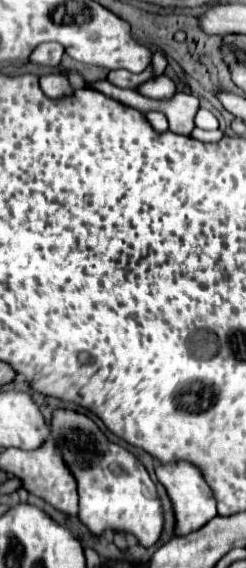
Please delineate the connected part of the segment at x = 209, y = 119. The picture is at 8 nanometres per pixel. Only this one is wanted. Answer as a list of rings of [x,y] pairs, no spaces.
[[[200,108],[200,110],[196,112],[194,124],[196,124],[198,128],[202,128],[202,130],[216,130],[216,128],[218,128],[218,118],[216,118],[212,112]]]

